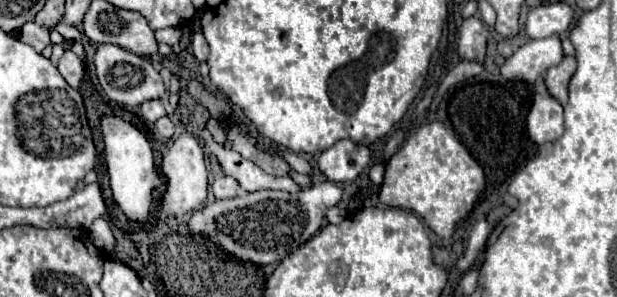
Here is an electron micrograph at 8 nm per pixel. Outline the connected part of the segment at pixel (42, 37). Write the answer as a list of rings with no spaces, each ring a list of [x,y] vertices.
[[[29,21],[21,27],[21,37],[19,39],[23,43],[29,43],[37,53],[41,53],[45,49],[45,45],[49,43],[49,33],[51,33],[51,29],[35,25],[33,21]]]

